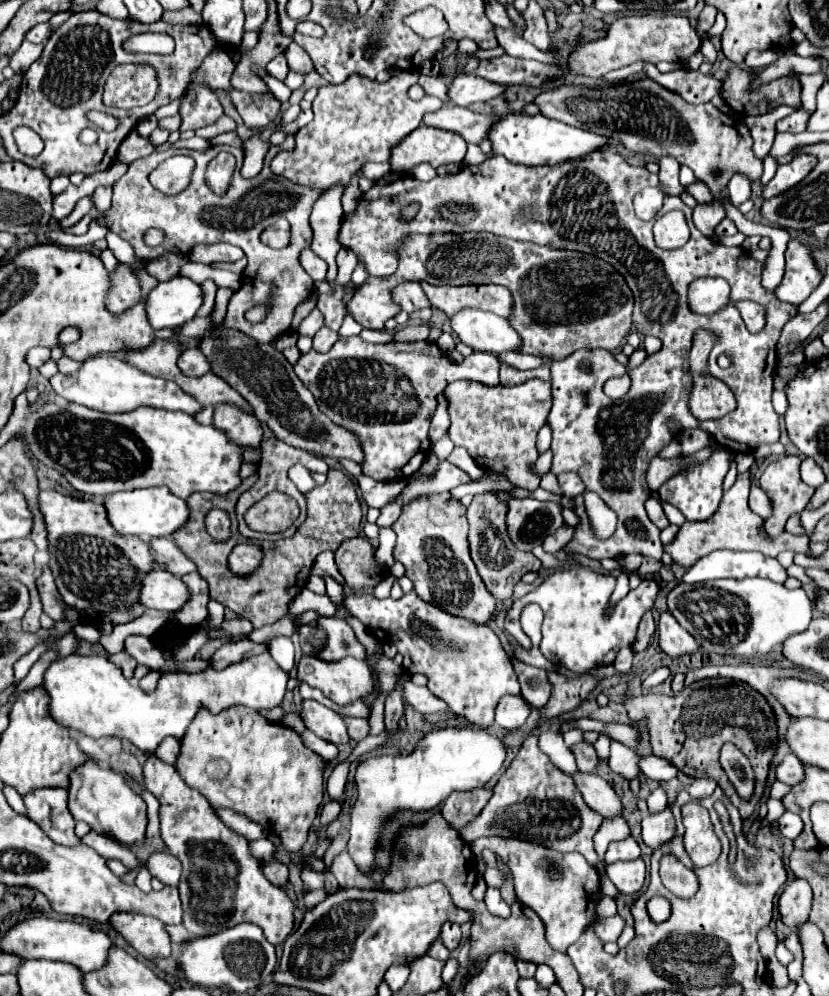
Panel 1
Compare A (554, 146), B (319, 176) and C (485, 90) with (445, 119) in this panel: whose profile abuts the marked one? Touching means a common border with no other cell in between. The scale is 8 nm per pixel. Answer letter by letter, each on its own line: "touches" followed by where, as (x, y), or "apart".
A: touches (491, 126)
B: touches (431, 111)
C: touches (459, 105)

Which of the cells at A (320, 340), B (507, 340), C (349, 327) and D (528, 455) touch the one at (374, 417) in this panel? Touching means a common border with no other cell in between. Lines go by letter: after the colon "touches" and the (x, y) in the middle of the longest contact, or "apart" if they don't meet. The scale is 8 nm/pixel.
A: touches (328, 350)
B: touches (486, 352)
C: touches (348, 336)
D: touches (473, 380)

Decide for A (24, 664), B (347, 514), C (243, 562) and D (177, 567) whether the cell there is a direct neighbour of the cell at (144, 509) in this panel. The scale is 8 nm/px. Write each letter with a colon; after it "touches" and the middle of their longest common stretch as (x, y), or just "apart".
A: apart
B: touches (187, 519)
C: apart
D: touches (160, 537)

